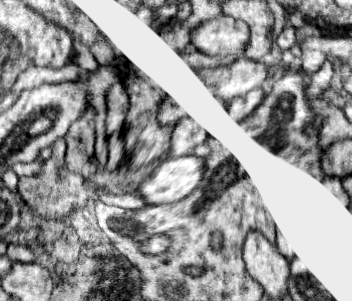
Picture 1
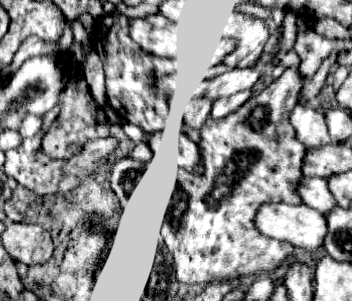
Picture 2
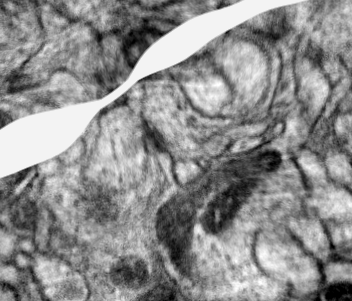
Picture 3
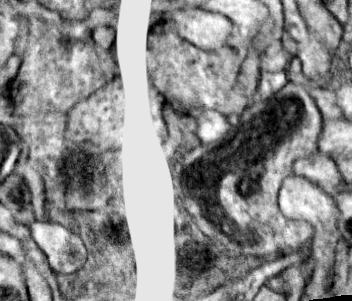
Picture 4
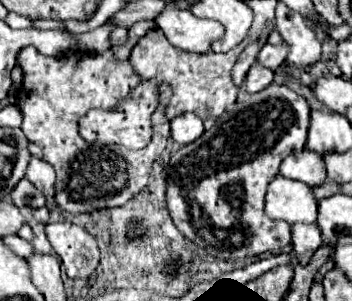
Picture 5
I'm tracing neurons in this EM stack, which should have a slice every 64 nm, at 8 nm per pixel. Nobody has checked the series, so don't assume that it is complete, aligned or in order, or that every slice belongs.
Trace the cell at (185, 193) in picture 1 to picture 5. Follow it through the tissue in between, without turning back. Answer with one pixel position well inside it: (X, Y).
(186, 130)

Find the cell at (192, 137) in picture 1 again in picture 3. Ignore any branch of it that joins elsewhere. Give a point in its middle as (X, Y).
(214, 145)

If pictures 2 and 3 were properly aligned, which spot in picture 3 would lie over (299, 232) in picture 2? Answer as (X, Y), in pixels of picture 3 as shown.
(296, 283)

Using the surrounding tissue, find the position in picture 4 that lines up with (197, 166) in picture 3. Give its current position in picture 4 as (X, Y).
(229, 126)

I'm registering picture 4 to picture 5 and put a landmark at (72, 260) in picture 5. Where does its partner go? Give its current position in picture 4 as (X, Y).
(56, 255)

